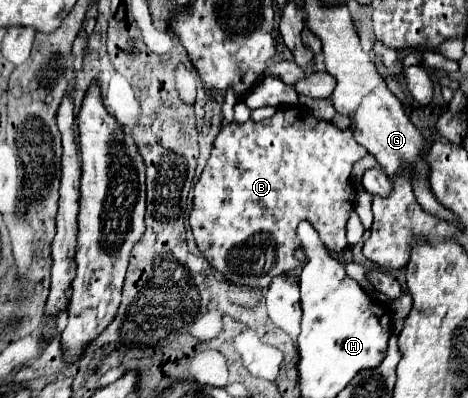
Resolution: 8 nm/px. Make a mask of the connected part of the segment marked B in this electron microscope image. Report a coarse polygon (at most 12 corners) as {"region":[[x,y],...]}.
{"region":[[306,107],[224,125],[190,227],[268,287],[312,223],[346,249],[368,151]]}

